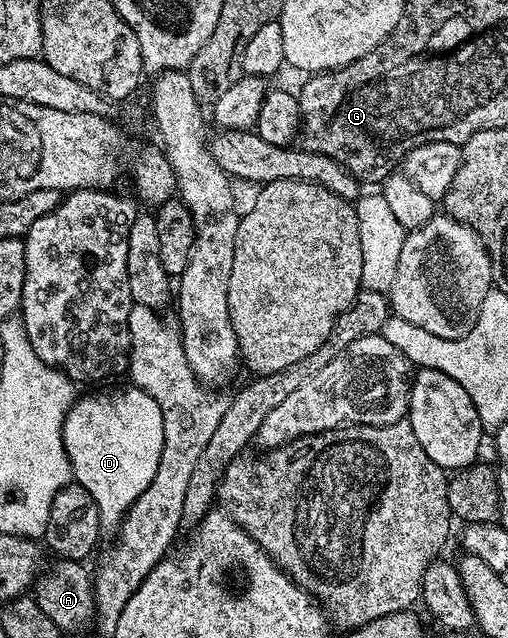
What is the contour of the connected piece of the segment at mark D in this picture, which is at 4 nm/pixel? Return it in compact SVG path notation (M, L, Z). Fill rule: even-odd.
M130 383L127 389L110 389L107 393L90 393L87 397L79 396L74 406L68 411L62 428L64 451L70 460L73 480L92 495L98 508L103 530L117 530L126 518L126 512L136 503L136 499L152 483L160 455L164 451L164 431L166 420L160 411L160 403L152 399L143 389Z

